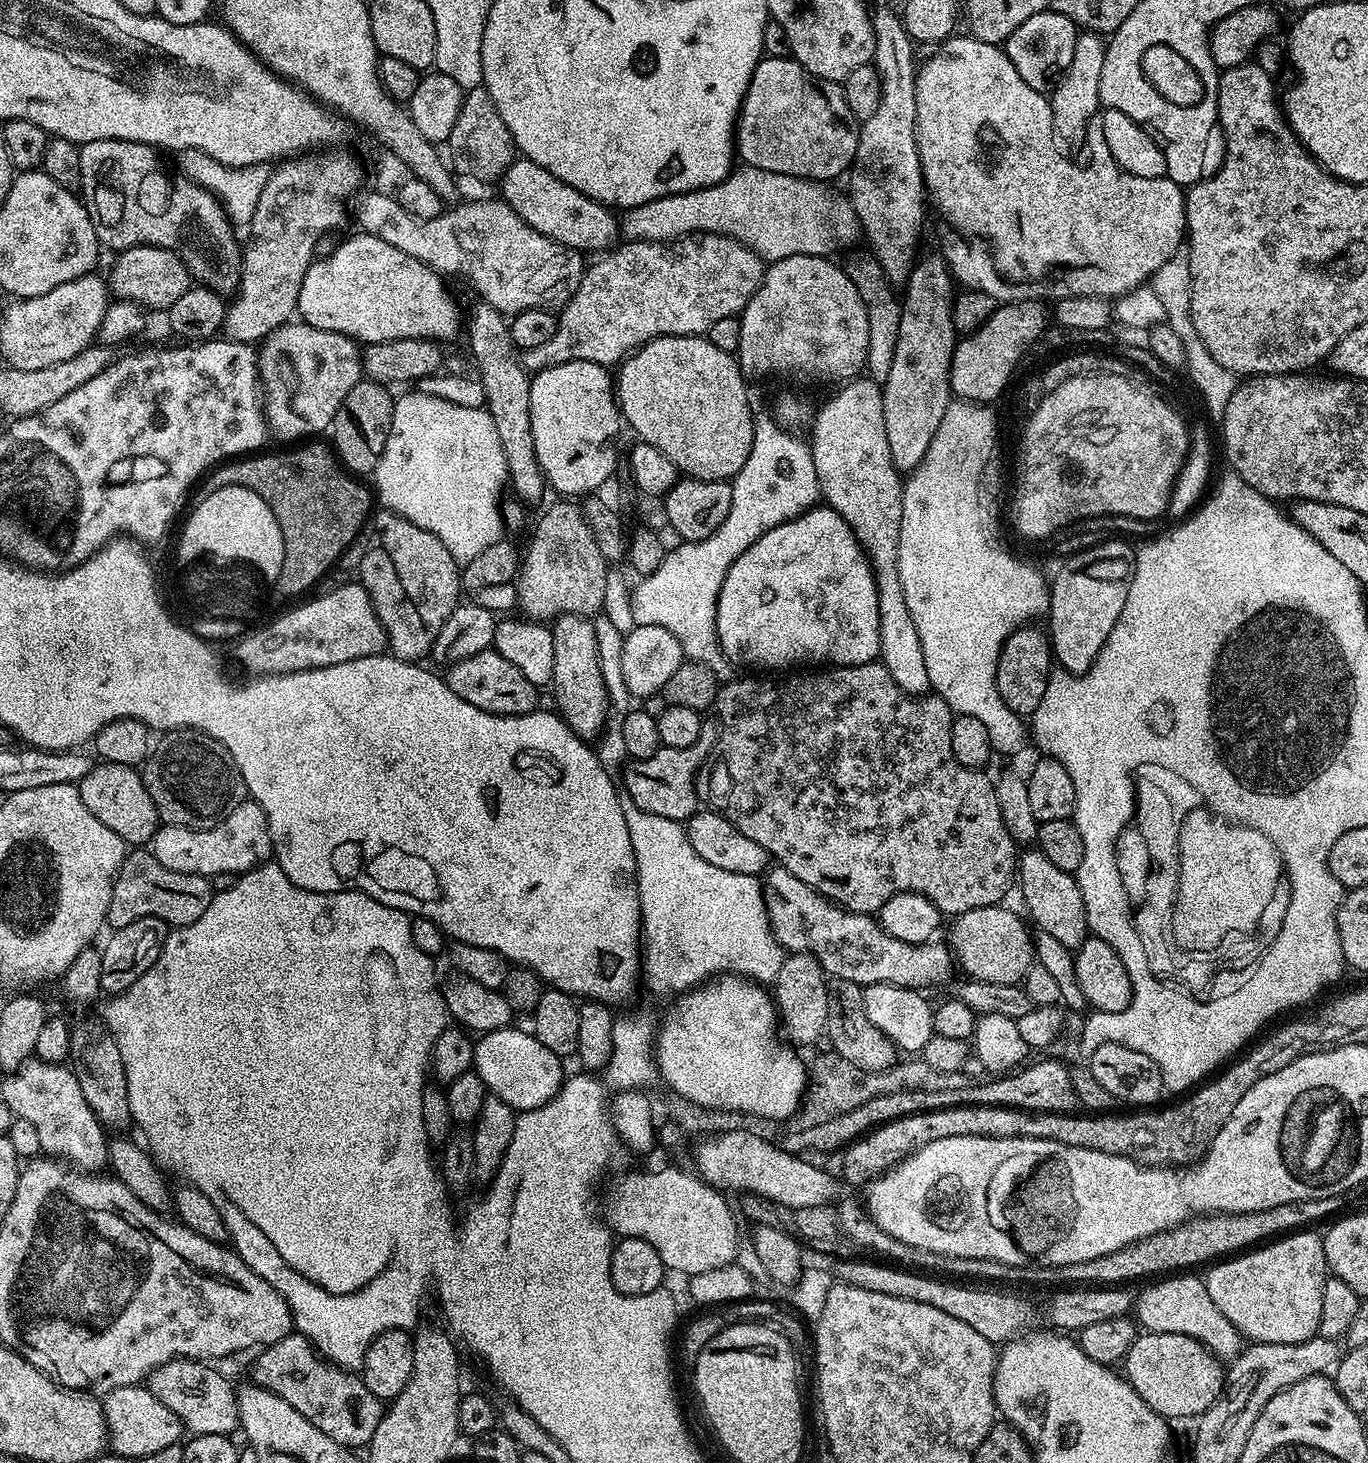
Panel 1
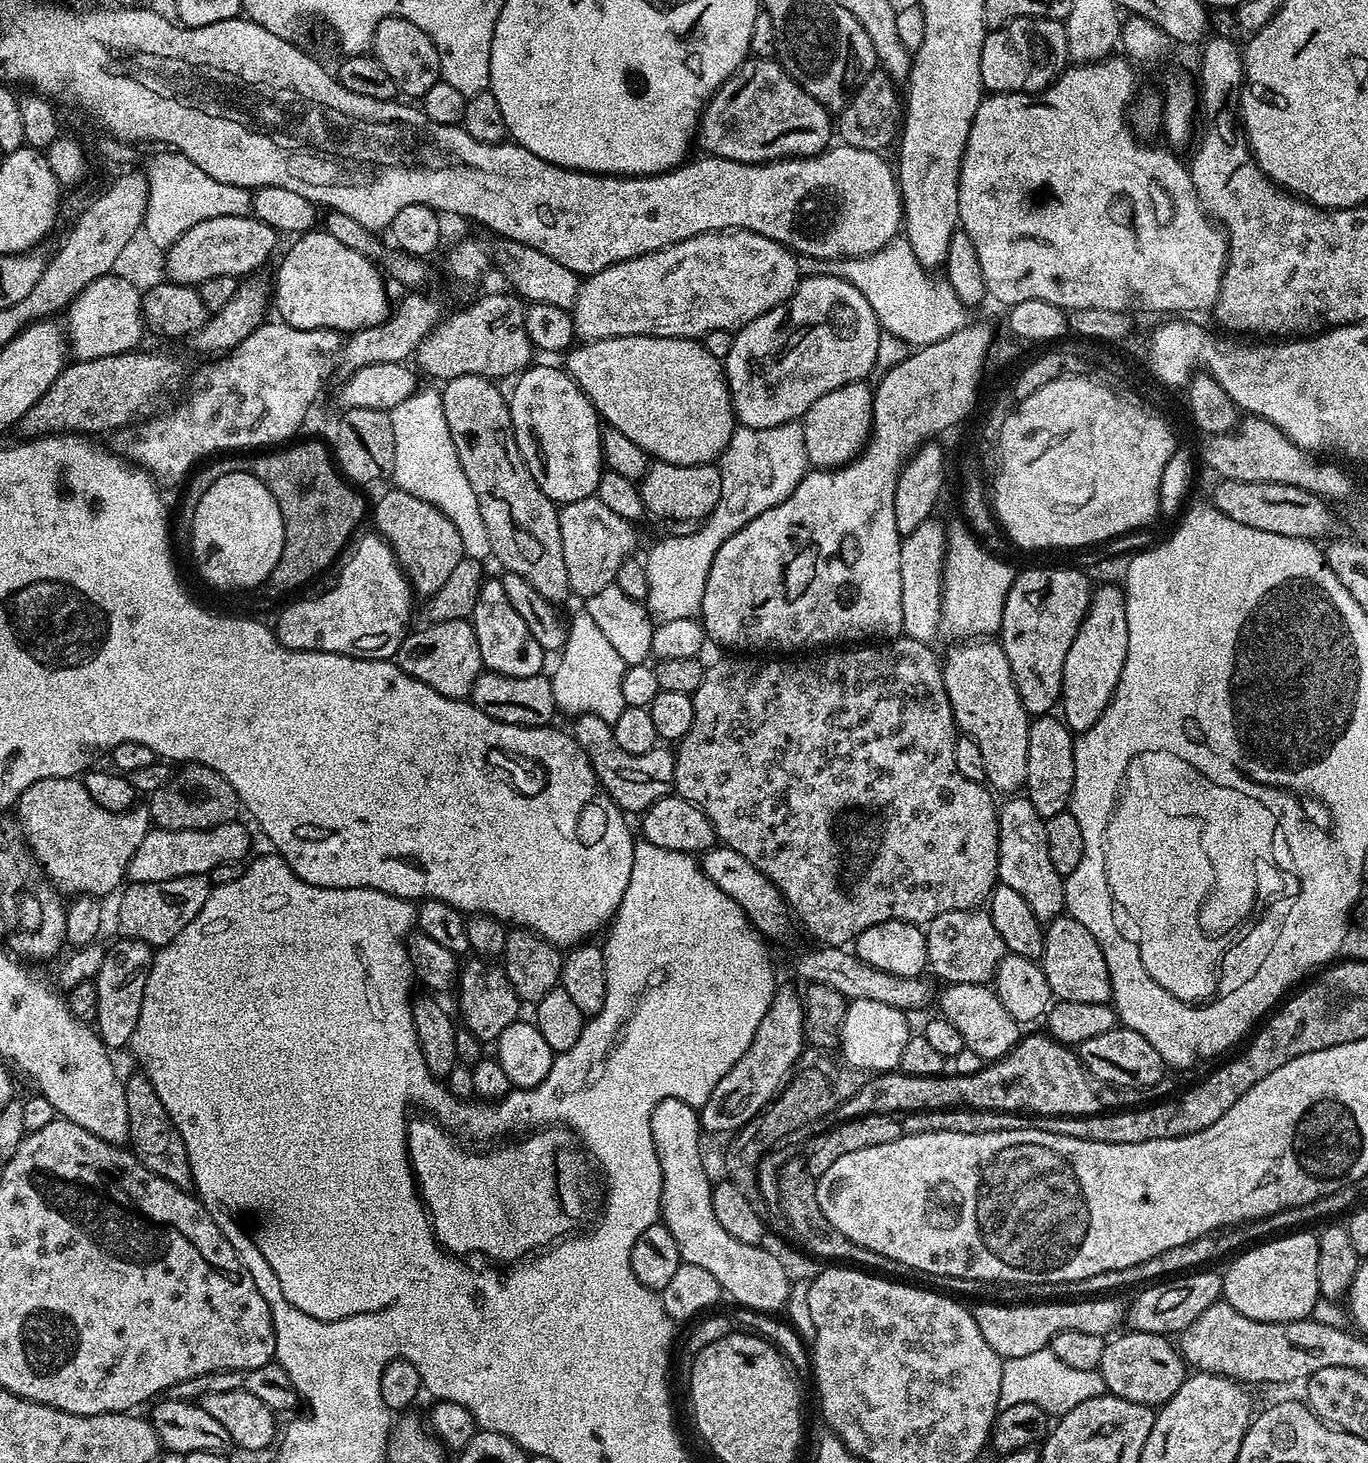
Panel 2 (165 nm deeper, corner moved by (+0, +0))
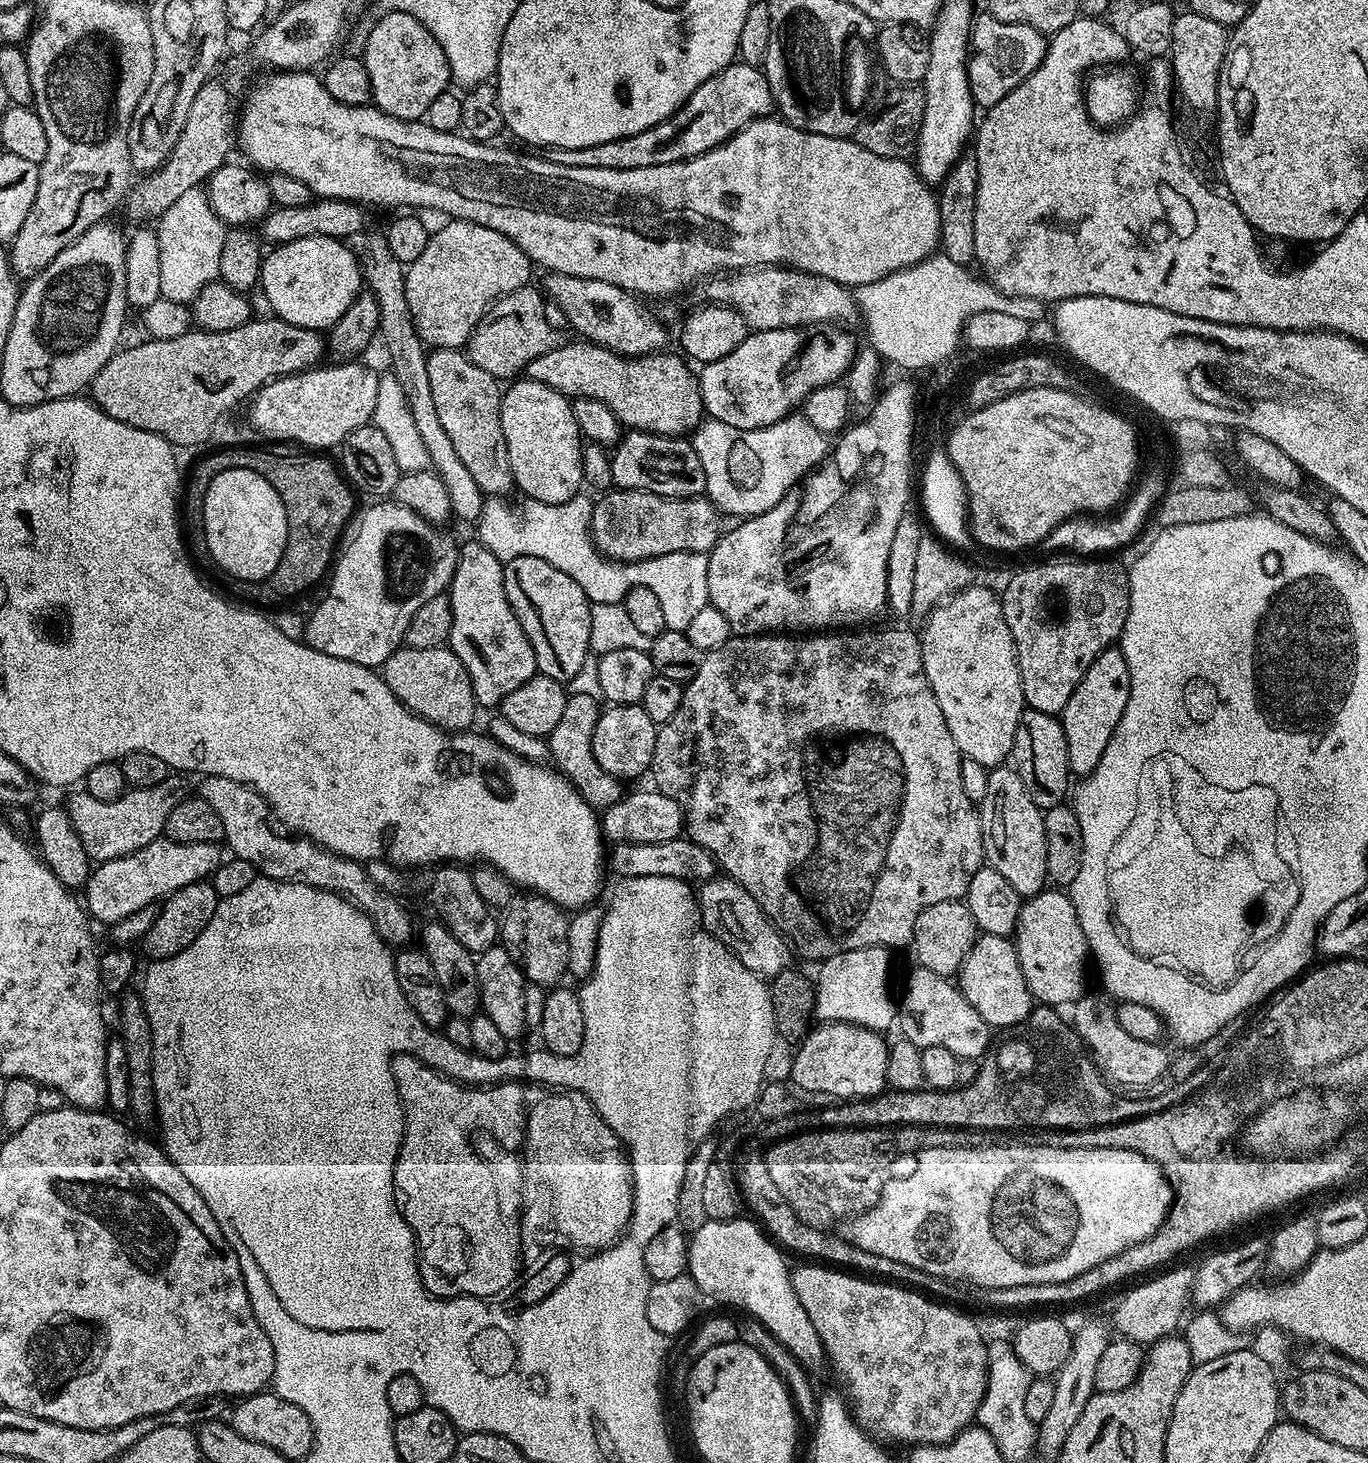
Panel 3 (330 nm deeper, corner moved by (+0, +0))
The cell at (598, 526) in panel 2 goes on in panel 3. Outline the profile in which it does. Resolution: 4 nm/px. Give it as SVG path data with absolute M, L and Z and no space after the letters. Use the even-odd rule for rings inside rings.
M621 488L601 496L604 497L600 501L597 499L592 505L588 527L597 553L613 562L634 564L675 552L707 554L722 535L719 530L721 513L703 495L666 498L653 492Z

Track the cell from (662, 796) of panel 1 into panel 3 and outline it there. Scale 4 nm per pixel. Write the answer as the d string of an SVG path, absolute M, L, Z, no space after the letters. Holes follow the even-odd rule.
M571 694L566 702L566 710L562 710L562 718L558 726L554 726L552 733L546 737L548 752L553 760L551 763L556 771L569 780L578 790L580 797L593 810L603 810L614 806L614 802L618 802L626 792L625 785L616 777L606 774L606 770L598 766L598 758L594 758L592 735L601 711L601 701L590 698L590 694Z

